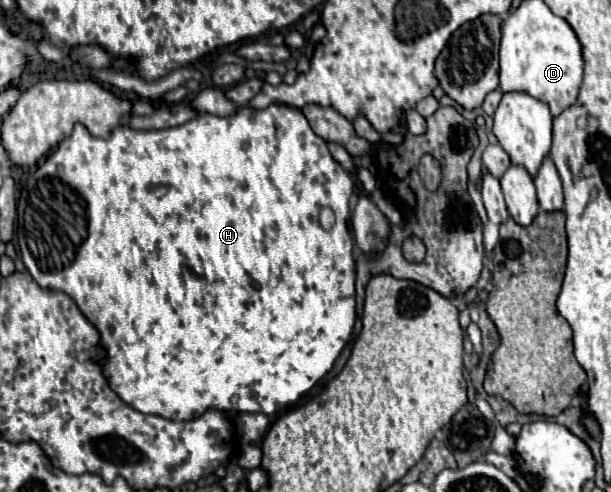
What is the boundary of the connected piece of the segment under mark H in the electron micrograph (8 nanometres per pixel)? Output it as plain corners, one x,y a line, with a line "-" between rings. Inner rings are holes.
270,104
264,110
242,108
238,114
226,116
226,118
214,116
214,114
198,114
190,122
186,122
182,126
176,126
176,128
166,128
166,130
134,130
130,126
116,126
112,130
110,138
106,138
106,140
92,138
82,124
76,124
74,130
72,130
72,136
66,138
64,142
60,142
58,150
48,156
48,160
28,178
26,186
22,188
22,196
18,200
18,228
16,228
16,236
18,236
18,244
20,244
20,256
22,256
28,272
32,274
32,278
40,286
44,286
44,288
66,292
72,300
76,300
80,312
88,318
88,322
92,322
92,326
96,326
96,330
100,334
100,346
106,352
106,356
102,360
98,360
98,364
100,364
102,374
106,376
110,388
128,406
144,412
144,414
156,414
156,416
164,416
164,418
172,418
172,420
192,420
196,416
202,416
210,408
220,410
220,412
234,410
234,412
274,416
282,408
298,402
306,392
310,392
332,370
336,358
340,356
342,348
346,346
346,342
350,340
350,334
354,330
354,322
356,322
356,298
354,298
354,270
356,262
354,256
352,256
354,240
352,240
352,234
350,234
350,228
348,228
348,222
350,222
350,196
352,196
352,192
354,192
352,176
338,162
334,162
334,158
330,156
326,140
322,140
320,136
316,136
312,132
308,120
304,118
304,114
298,108
292,108
292,106
286,106
286,104
-
326,206
336,214
336,222
334,222
334,226
330,230
324,230
320,226
320,220
318,220
320,210
326,208

